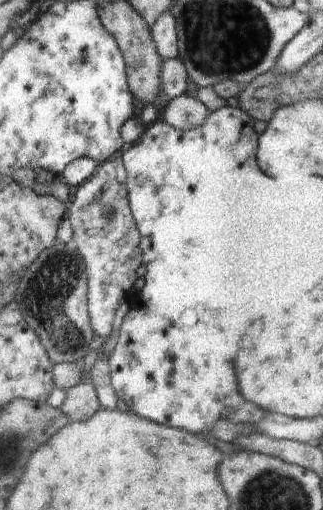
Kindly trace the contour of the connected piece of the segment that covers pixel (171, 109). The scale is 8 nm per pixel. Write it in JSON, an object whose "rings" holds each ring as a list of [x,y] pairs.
{"rings":[[[183,94],[172,99],[164,109],[164,121],[179,131],[189,131],[203,125],[209,111],[198,98]]]}

